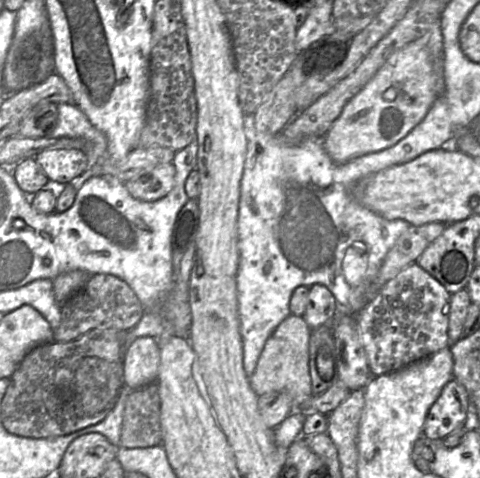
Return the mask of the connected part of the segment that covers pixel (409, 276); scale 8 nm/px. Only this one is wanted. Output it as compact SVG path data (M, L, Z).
M413 263L389 280L358 314L359 336L373 377L393 373L449 346L448 324L451 294Z

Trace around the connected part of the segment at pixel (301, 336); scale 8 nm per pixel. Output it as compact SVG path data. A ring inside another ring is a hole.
M290 314L268 338L253 374L250 386L258 397L281 391L287 392L293 401L293 412L301 411L313 397L309 372L309 338L311 329L301 316Z

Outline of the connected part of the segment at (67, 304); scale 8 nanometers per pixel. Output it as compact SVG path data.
M110 274L90 275L85 285L61 304L61 322L53 331L54 342L70 342L92 330L130 330L145 308L129 285Z

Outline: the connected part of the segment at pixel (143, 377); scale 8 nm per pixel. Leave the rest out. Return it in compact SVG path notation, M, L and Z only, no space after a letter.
M157 338L136 339L124 354L124 383L130 390L145 387L157 380L160 365L160 342Z

